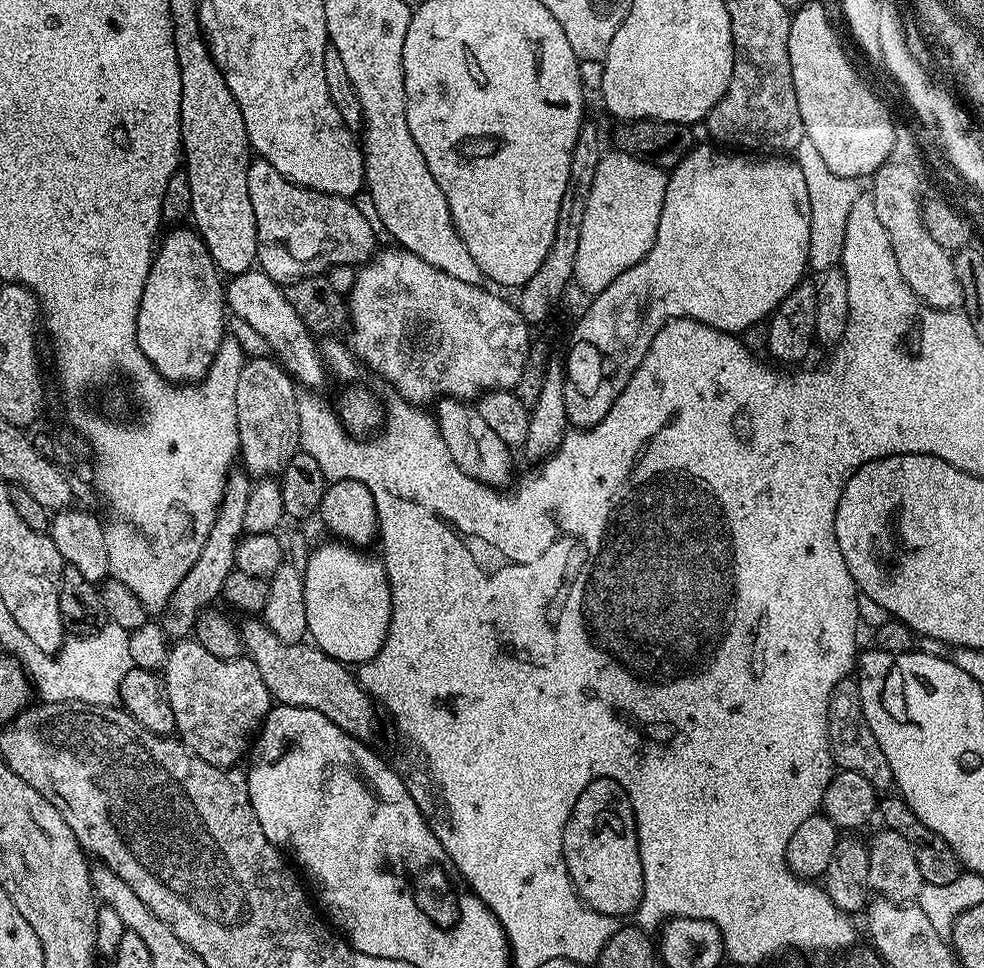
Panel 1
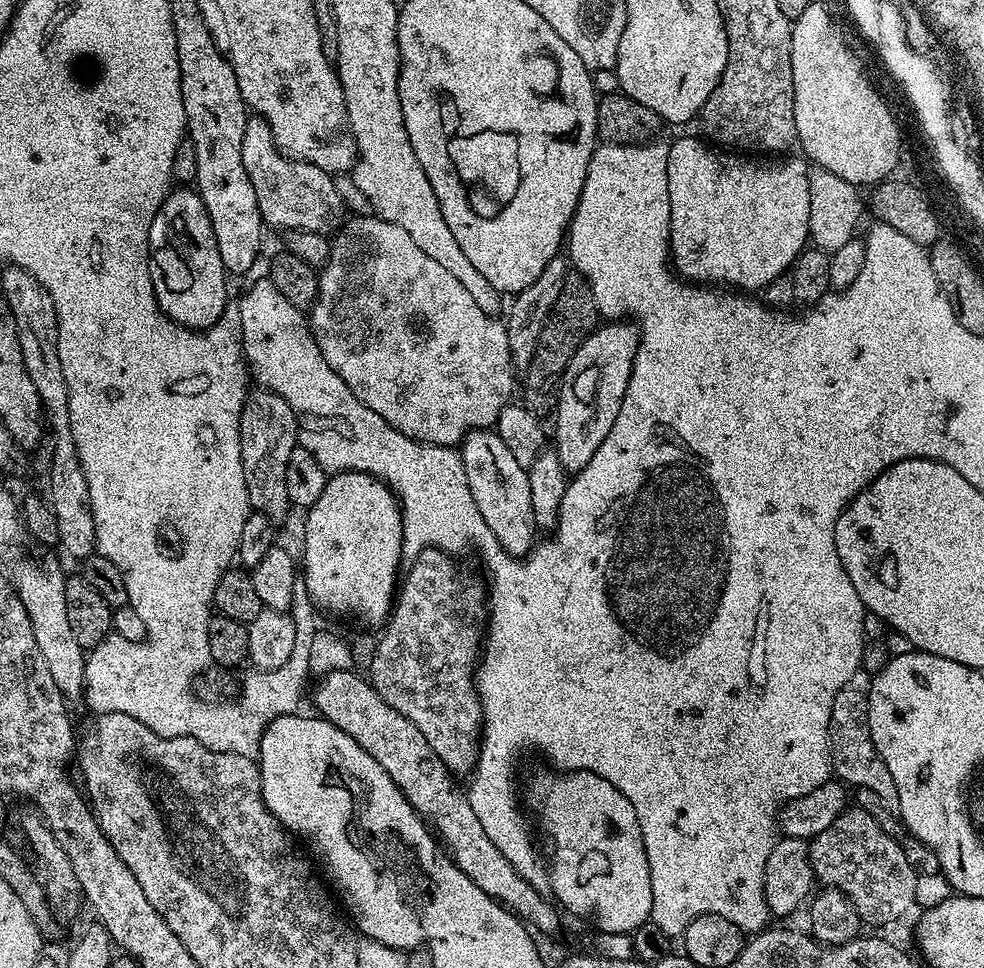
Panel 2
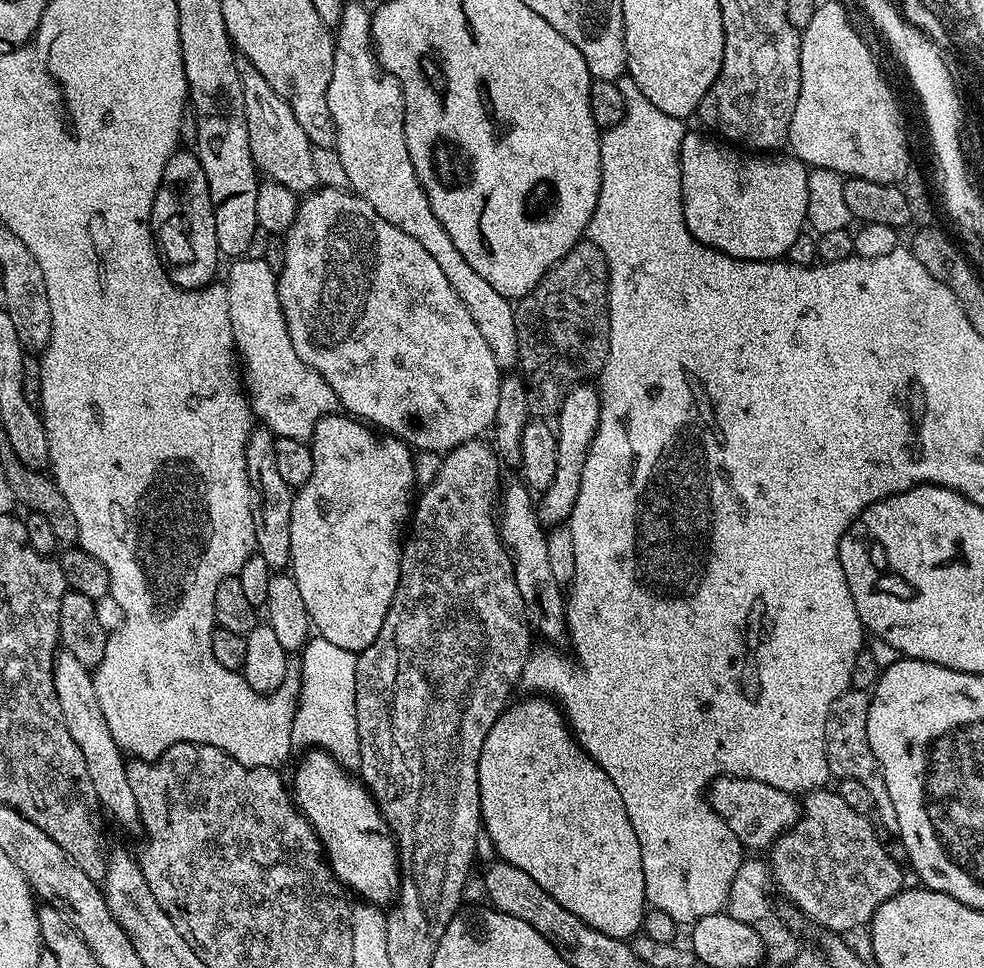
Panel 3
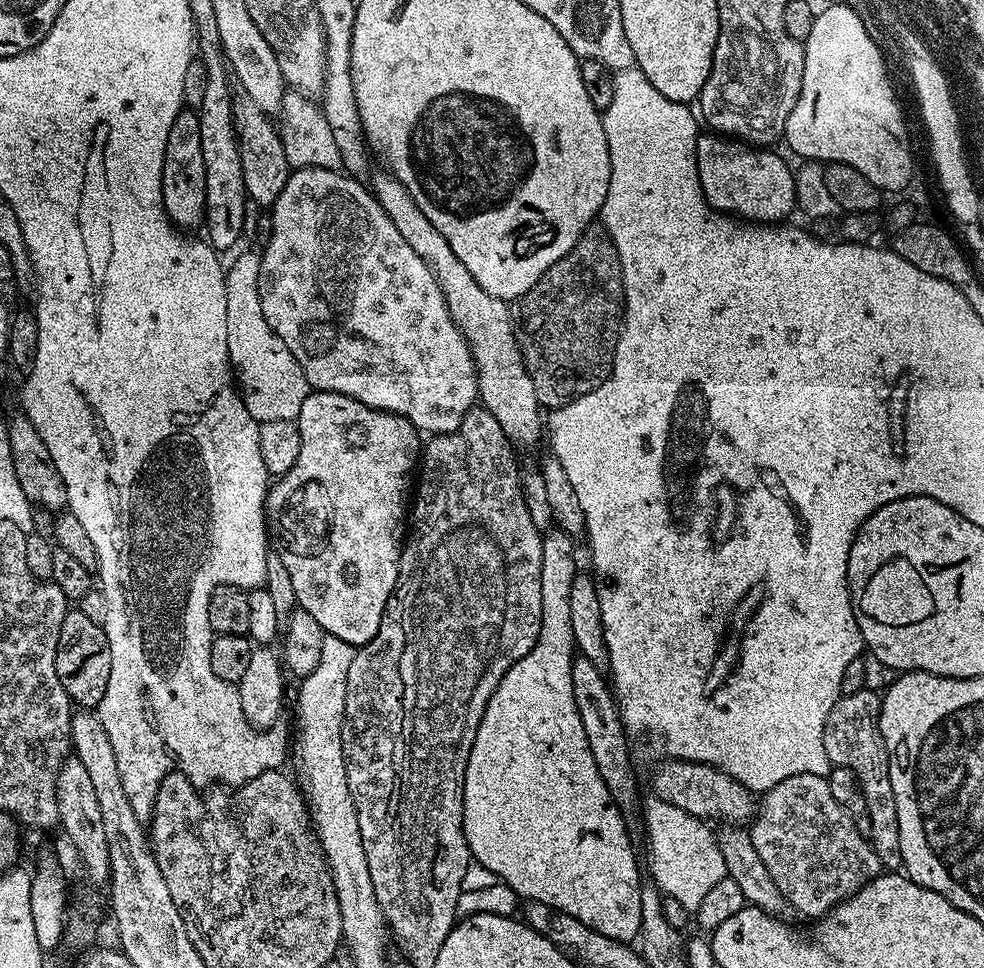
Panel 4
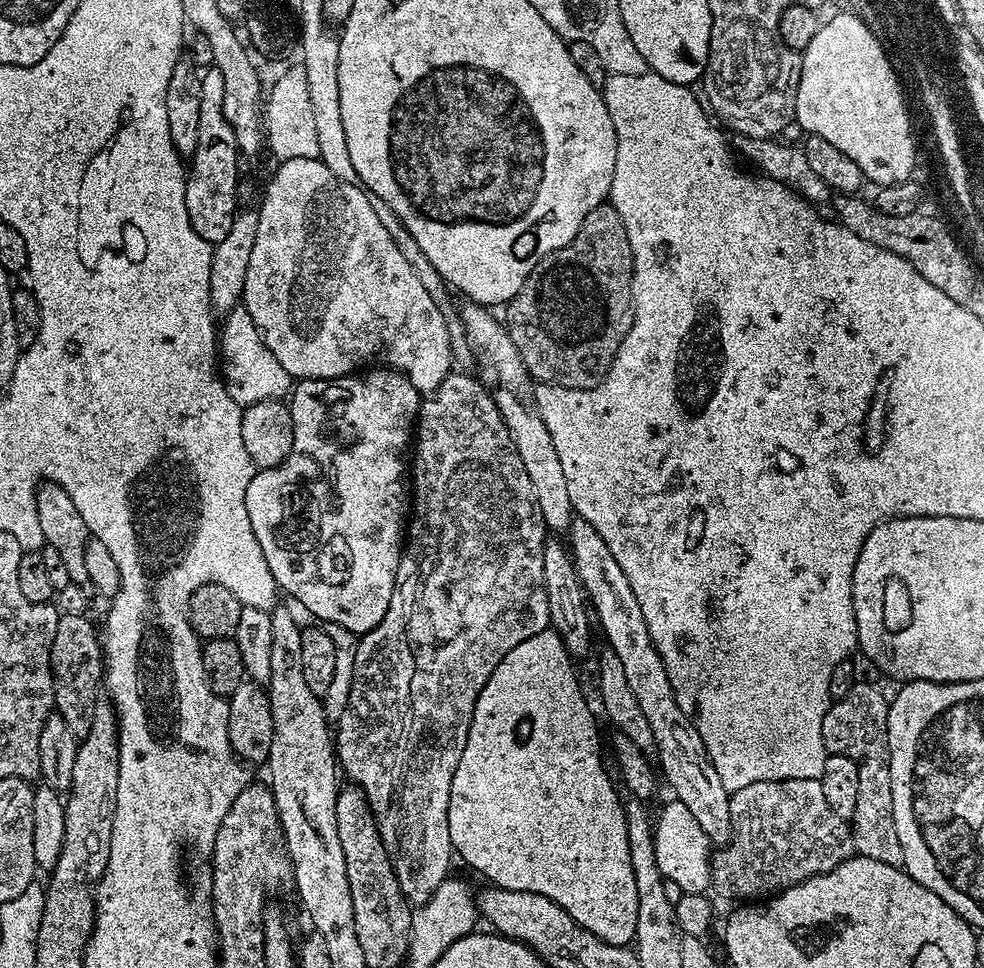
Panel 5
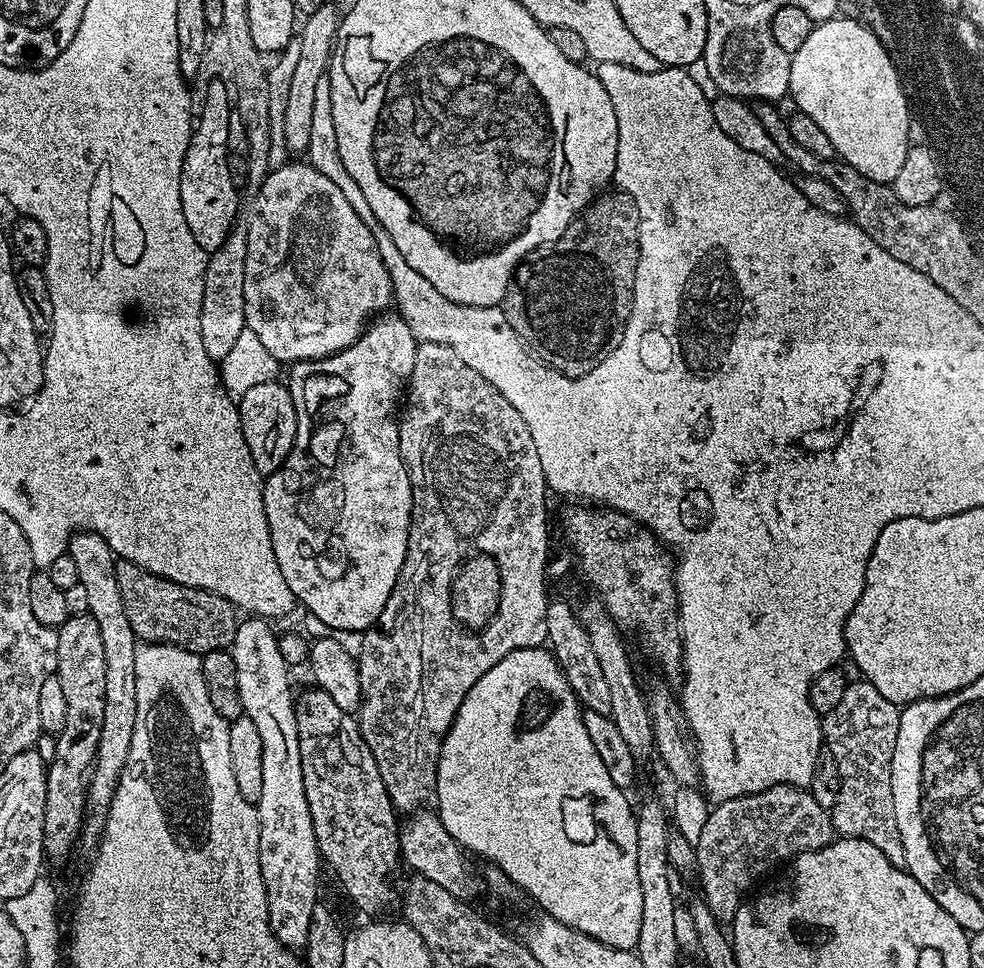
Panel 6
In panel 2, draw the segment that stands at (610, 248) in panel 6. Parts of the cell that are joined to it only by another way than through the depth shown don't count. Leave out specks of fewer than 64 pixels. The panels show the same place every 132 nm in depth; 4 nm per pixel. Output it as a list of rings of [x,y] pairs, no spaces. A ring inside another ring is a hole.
[[[569,279],[561,288],[558,300],[554,302],[554,306],[542,326],[542,334],[538,338],[534,358],[530,358],[530,366],[522,373],[524,408],[530,410],[530,414],[541,418],[553,415],[556,400],[560,397],[560,379],[564,377],[564,371],[570,358],[576,353],[581,342],[598,327],[596,301],[588,293],[587,283],[576,280]]]

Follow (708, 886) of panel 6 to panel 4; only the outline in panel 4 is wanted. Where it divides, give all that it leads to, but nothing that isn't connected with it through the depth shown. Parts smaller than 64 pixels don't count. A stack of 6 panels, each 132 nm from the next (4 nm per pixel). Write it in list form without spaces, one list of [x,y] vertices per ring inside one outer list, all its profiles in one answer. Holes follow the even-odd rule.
[[[794,774],[778,786],[763,793],[758,800],[758,811],[750,821],[750,835],[758,858],[770,870],[778,890],[788,899],[789,905],[804,916],[825,916],[837,904],[855,895],[864,884],[881,875],[882,865],[874,854],[872,842],[857,821],[834,800],[827,779],[821,774]]]

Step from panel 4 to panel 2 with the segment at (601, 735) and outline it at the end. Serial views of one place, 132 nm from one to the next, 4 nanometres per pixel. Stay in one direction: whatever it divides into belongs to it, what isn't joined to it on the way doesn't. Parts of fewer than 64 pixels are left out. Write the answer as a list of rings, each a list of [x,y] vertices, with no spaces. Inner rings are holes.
[[[479,428],[464,437],[458,448],[464,463],[464,480],[470,486],[470,494],[482,514],[482,522],[490,526],[494,538],[512,556],[525,557],[537,543],[538,529],[534,522],[534,506],[530,506],[530,482],[528,470],[506,450],[506,442],[495,430]]]

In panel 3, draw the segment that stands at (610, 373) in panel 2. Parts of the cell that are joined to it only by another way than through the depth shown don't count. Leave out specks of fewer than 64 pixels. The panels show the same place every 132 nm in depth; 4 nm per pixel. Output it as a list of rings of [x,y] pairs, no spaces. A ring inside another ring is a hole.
[[[585,382],[577,388],[572,388],[562,402],[558,419],[554,424],[558,442],[558,462],[555,463],[554,482],[550,482],[550,486],[542,493],[536,504],[536,516],[541,524],[560,526],[571,521],[574,506],[579,502],[578,492],[582,486],[582,470],[585,467],[590,446],[596,439],[599,417],[600,393],[591,383]]]

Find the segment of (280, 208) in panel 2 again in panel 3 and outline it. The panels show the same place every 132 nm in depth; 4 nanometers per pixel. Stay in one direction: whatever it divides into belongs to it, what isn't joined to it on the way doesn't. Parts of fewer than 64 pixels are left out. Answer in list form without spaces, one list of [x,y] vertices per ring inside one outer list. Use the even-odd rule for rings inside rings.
[[[237,55],[236,69],[242,82],[246,130],[250,138],[250,154],[256,163],[257,173],[297,194],[315,192],[320,179],[318,170],[314,170],[314,145],[298,118],[294,118],[294,110],[290,110],[286,98],[282,98],[282,94],[278,94],[274,86],[270,86],[270,82],[262,78],[262,74],[258,74],[256,67],[245,56]]]

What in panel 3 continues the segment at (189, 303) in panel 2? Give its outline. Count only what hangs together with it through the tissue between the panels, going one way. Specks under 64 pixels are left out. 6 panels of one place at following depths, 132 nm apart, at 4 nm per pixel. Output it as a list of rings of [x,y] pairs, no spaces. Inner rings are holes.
[[[177,150],[170,162],[166,162],[166,170],[162,170],[162,182],[152,207],[152,230],[168,277],[180,288],[207,288],[217,279],[216,267],[222,261],[222,253],[214,222],[215,209],[210,198],[210,186],[206,182],[206,170],[202,170],[199,156],[192,150]]]

